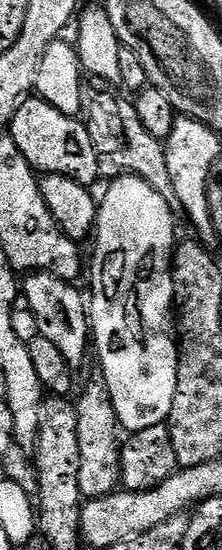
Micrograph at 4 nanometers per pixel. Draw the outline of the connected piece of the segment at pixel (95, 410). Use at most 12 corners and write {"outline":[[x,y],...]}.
{"outline":[[101,377],[77,399],[80,492],[119,489],[120,427]]}

